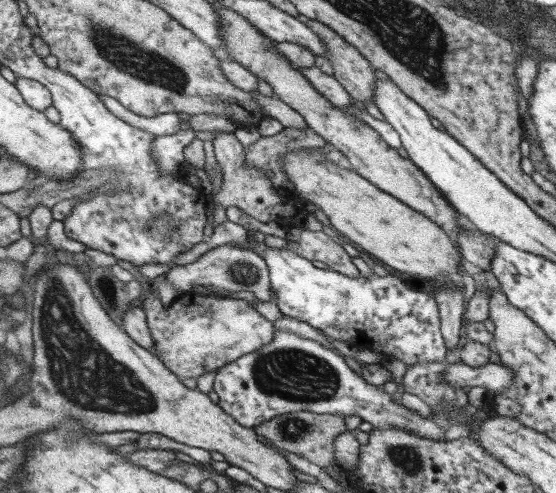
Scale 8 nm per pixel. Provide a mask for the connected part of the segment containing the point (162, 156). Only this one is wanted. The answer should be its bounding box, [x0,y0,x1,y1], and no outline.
[151,129,195,173]

